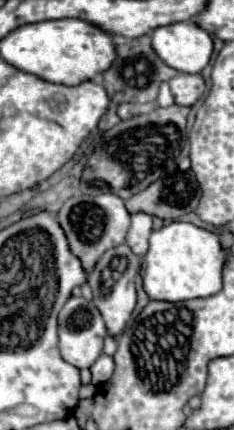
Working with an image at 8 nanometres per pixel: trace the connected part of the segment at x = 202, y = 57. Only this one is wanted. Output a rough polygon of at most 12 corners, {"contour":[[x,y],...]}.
{"contour":[[194,21],[154,29],[152,47],[182,73],[200,73],[214,51]]}

